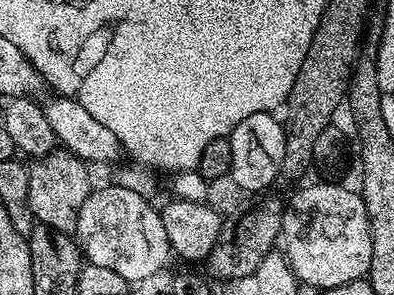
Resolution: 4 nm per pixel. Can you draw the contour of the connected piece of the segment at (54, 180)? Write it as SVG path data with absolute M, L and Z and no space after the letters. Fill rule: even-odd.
M60 147L28 165L30 175L30 211L39 224L54 231L72 235L76 232L76 217L90 192L89 166L67 149Z

